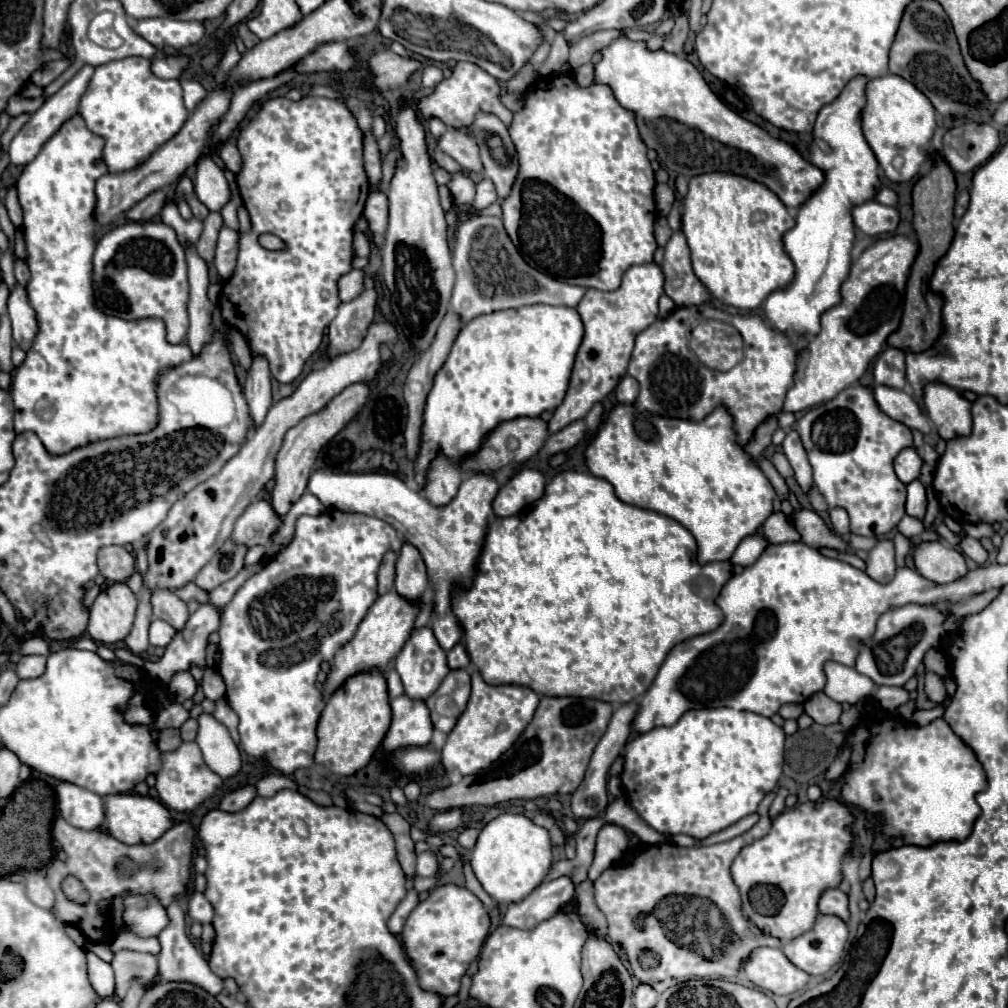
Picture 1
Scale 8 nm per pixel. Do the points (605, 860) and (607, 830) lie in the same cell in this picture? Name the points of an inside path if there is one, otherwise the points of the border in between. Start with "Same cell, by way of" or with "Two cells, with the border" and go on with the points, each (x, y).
Same cell, by way of (602, 845)

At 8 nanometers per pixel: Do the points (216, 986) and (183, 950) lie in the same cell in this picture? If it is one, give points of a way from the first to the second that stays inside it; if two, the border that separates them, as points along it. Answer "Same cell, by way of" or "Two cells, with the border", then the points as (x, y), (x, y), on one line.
Same cell, by way of (199, 969)

